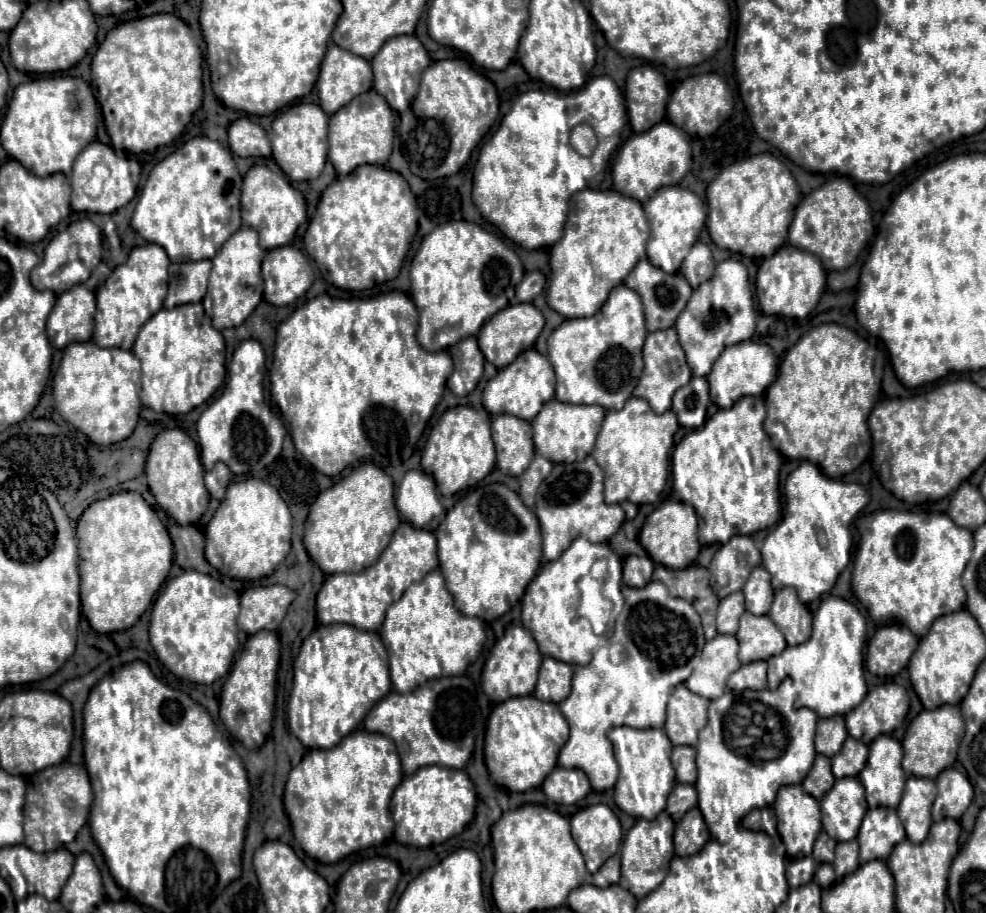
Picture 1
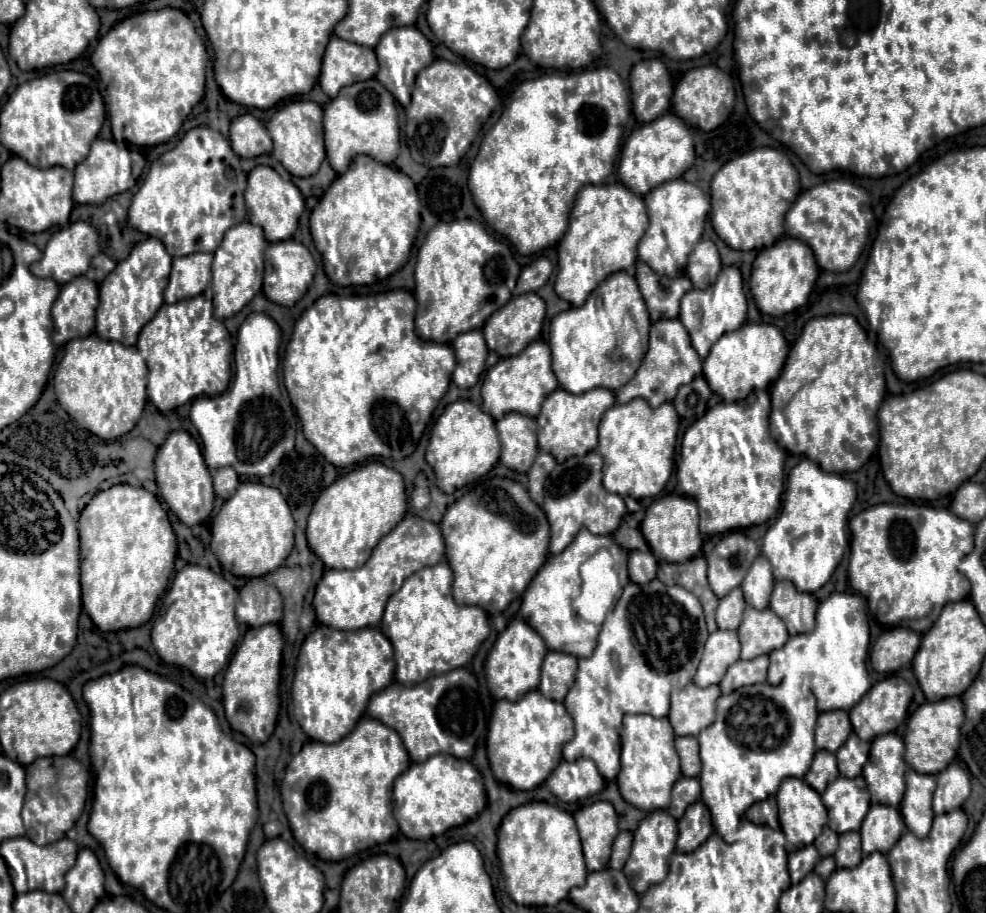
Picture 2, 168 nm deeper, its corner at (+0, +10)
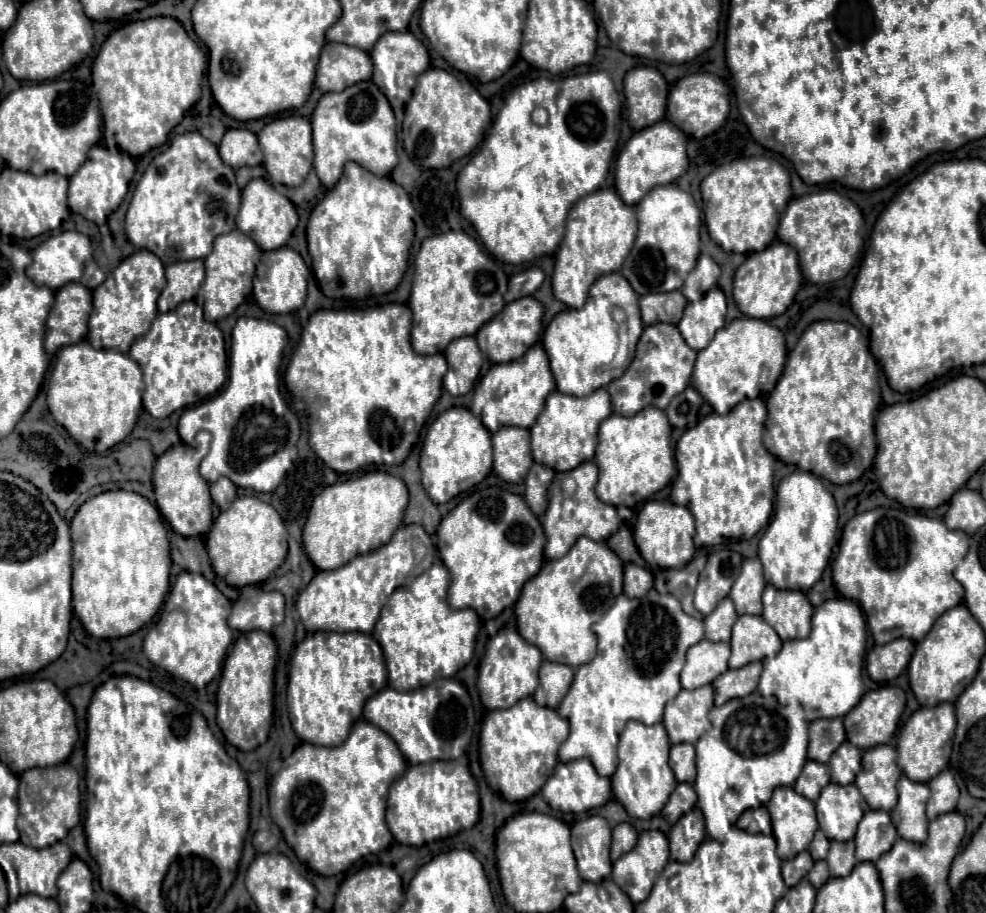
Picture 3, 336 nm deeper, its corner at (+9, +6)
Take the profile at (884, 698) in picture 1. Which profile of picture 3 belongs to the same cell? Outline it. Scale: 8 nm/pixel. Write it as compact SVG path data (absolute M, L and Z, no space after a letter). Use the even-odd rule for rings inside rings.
M882 686L878 690L864 694L864 698L858 702L858 706L852 708L844 716L844 728L846 728L848 742L852 742L854 746L860 746L860 750L868 750L872 746L880 746L880 744L890 744L890 740L896 734L904 706L906 706L906 696L898 686Z

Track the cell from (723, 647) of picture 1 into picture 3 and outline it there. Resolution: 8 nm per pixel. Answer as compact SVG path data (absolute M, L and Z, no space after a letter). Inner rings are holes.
M700 640L688 648L686 664L680 672L682 688L694 690L704 684L712 684L724 670L728 670L730 646L724 642Z

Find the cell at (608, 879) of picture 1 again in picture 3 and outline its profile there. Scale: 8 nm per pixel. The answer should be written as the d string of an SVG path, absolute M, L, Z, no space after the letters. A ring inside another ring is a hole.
M622 822L612 830L612 860L620 858L620 854L626 854L632 850L632 846L636 846L636 834L636 828L628 822Z

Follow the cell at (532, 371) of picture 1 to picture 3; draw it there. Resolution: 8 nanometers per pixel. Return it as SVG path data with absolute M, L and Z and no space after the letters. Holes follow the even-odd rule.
M534 344L522 358L508 364L494 364L488 370L488 374L474 388L470 410L484 422L490 432L500 430L500 426L530 428L532 422L536 422L540 410L544 410L546 396L554 388L556 384L548 366L548 356L540 344Z

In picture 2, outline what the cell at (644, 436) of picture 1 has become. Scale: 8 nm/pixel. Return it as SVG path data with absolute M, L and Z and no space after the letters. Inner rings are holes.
M635 398L627 404L615 402L603 414L599 424L597 452L605 458L605 490L637 500L657 496L673 472L677 428L679 416L671 402L665 402L659 408L651 408L643 398Z

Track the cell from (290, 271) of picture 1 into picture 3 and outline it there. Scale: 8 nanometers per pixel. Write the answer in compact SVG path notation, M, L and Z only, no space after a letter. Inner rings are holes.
M280 248L262 252L260 264L256 268L256 282L254 282L254 298L258 306L270 314L288 314L304 306L306 300L306 280L308 268L302 256L292 248Z

